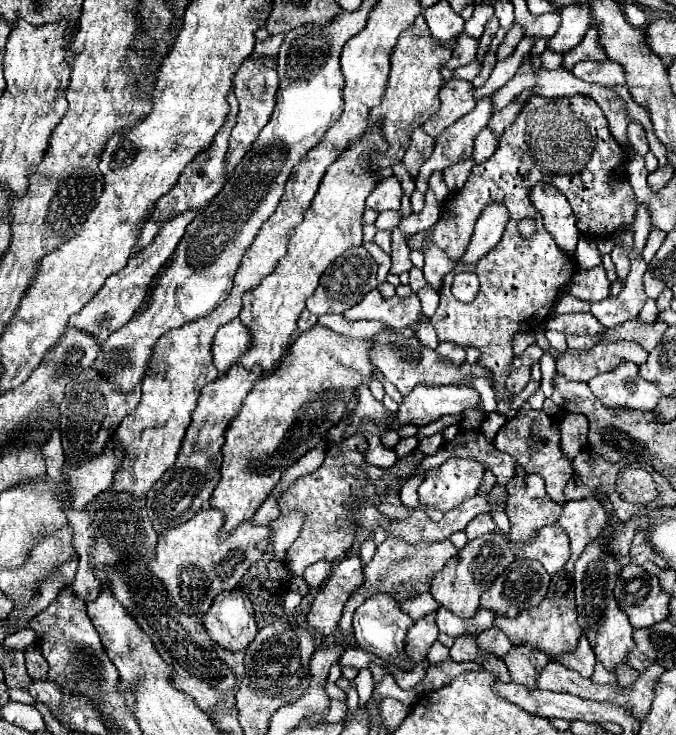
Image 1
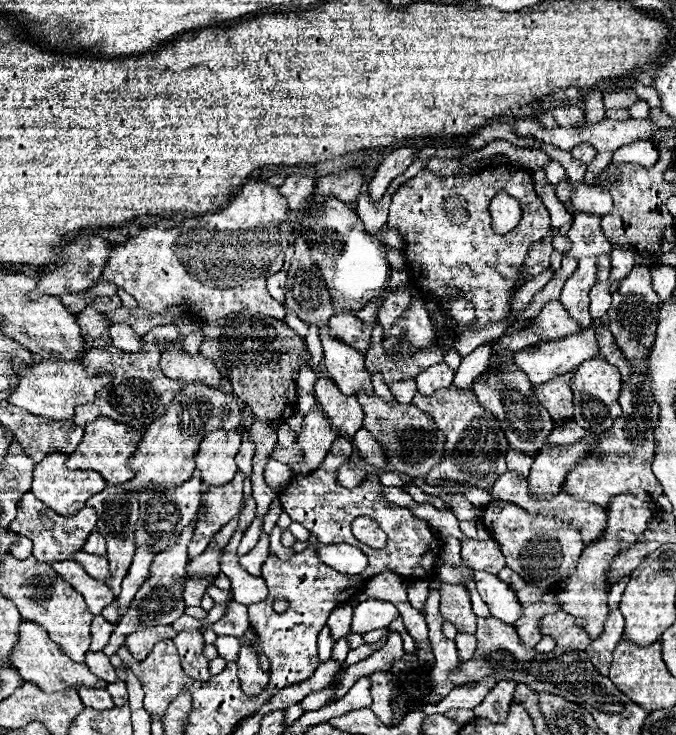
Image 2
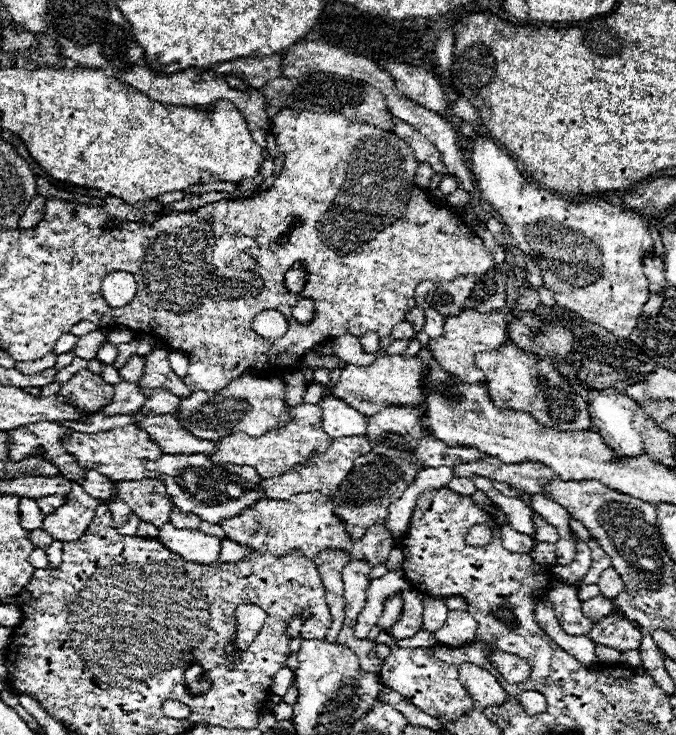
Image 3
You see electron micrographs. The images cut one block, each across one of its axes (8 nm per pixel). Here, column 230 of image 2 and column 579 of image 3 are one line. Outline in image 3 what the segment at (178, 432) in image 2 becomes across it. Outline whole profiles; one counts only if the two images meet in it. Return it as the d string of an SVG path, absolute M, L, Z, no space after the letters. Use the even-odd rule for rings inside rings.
M504 344L490 352L480 352L476 354L474 362L484 372L486 390L496 406L528 412L542 426L556 428L560 432L588 430L592 426L586 400L574 392L574 388L560 376L560 372L550 362L542 358L536 360L536 356L522 352L514 344Z

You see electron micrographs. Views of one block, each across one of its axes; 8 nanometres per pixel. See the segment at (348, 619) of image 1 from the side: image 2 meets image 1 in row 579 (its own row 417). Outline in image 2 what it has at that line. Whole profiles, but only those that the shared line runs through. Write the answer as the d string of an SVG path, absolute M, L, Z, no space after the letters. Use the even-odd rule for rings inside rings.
M364 390L358 392L358 400L364 410L364 428L368 428L382 450L386 452L390 464L394 470L408 474L410 478L422 478L426 480L428 472L442 462L444 456L444 442L446 436L440 432L436 422L422 410L418 410L414 404L400 404L400 402L384 402L376 394L366 394Z

